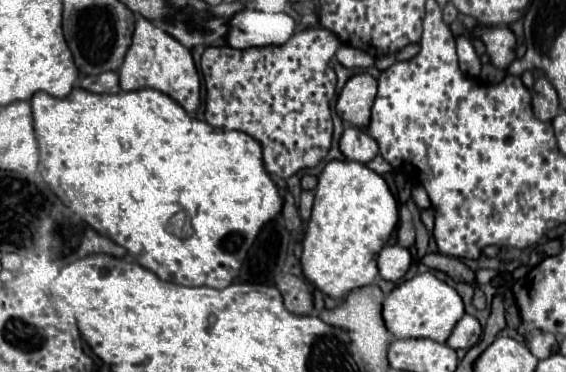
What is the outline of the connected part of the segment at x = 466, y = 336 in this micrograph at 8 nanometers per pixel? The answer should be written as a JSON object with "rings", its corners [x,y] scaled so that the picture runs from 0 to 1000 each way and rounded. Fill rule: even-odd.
{"rings":[[[818,847],[804,868],[804,879],[800,879],[800,890],[797,890],[793,911],[790,911],[790,927],[797,938],[829,938],[846,917],[846,906],[850,906],[846,863],[839,852],[832,852],[832,847]]]}

